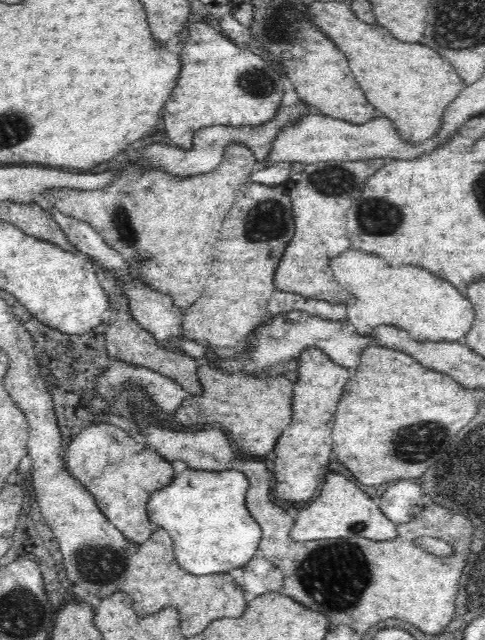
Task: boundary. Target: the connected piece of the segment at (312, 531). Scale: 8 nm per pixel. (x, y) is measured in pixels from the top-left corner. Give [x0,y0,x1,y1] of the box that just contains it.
[290,471,397,542]

